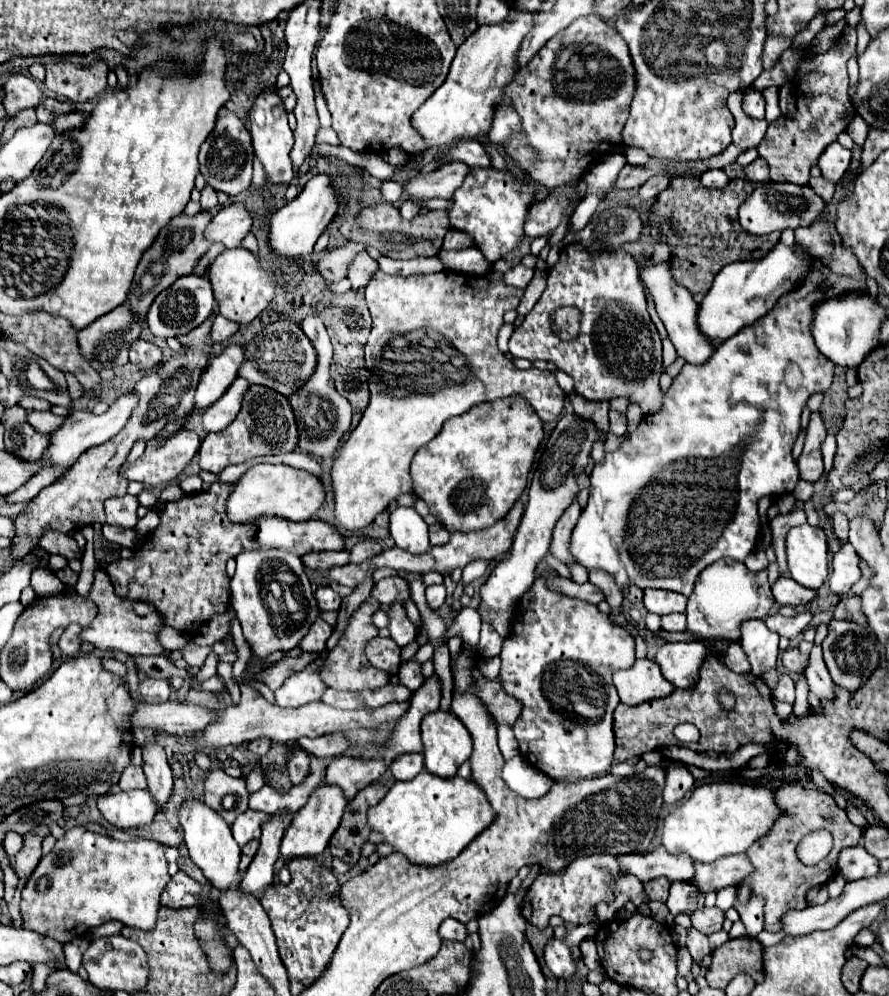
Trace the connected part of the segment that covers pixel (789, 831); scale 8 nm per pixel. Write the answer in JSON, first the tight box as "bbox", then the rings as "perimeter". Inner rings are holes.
{"bbox":[746,758,862,931],"perimeter":[[[785,758],[788,764],[794,766],[795,778],[792,783],[786,783],[784,787],[780,787],[776,791],[776,803],[778,803],[778,807],[782,807],[784,813],[778,817],[774,829],[766,837],[756,841],[754,847],[750,847],[746,851],[748,859],[754,865],[754,873],[748,877],[748,881],[754,885],[752,891],[756,895],[764,895],[764,899],[766,899],[766,905],[764,905],[764,915],[766,915],[764,929],[766,931],[780,931],[782,929],[782,915],[788,909],[796,909],[796,911],[804,909],[806,907],[806,891],[812,887],[824,885],[832,877],[832,871],[838,871],[838,867],[836,867],[838,853],[844,847],[858,845],[860,835],[862,835],[862,829],[856,827],[846,817],[846,811],[840,809],[828,793],[802,787],[800,780],[808,774],[808,770],[797,764],[799,760]],[[816,829],[830,831],[834,837],[834,847],[826,855],[824,861],[820,861],[818,865],[812,865],[812,867],[804,867],[796,859],[796,845],[804,835],[808,835],[810,831],[816,831]]]}

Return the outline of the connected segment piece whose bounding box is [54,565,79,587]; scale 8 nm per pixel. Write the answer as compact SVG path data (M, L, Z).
M67 565L66 567L54 571L56 576L66 585L69 585L71 587L75 587L79 575L76 574L71 570L71 568Z

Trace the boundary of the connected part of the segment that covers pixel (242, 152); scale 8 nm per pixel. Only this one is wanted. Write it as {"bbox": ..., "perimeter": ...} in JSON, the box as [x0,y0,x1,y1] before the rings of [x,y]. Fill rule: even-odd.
{"bbox":[200,111,254,195],"perimeter":[[[220,111],[212,135],[200,147],[200,173],[204,175],[206,183],[216,191],[238,195],[240,191],[250,187],[252,157],[254,157],[254,149],[252,149],[250,133],[244,129],[244,123],[234,113]]]}

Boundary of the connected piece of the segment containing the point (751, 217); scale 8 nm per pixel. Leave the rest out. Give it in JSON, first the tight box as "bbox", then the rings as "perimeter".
{"bbox":[738,181,824,235],"perimeter":[[[766,181],[754,187],[754,191],[746,197],[742,207],[738,209],[738,221],[746,231],[754,235],[768,235],[772,231],[806,227],[816,221],[824,211],[824,201],[814,193],[810,185],[792,185],[792,183],[774,183]]]}

